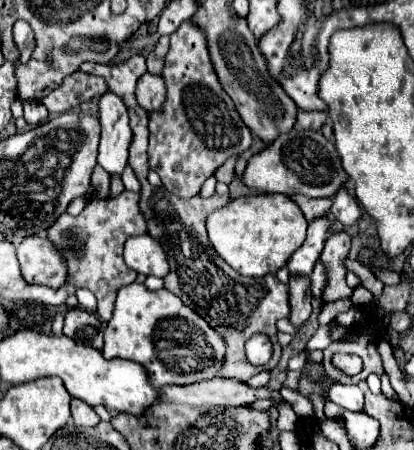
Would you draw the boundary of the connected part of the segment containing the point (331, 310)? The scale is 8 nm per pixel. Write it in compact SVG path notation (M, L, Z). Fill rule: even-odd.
M342 299L342 301L334 301L334 303L324 303L322 311L318 313L318 323L324 327L328 325L340 311L348 311L352 307L350 299Z

